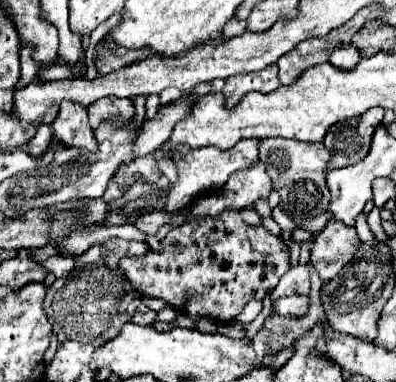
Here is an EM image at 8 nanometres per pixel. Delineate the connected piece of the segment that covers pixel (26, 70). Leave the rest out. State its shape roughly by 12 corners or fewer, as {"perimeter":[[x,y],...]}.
{"perimeter":[[21,44],[19,88],[31,84],[39,64],[31,58],[31,46]]}

